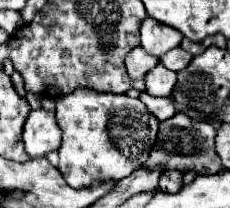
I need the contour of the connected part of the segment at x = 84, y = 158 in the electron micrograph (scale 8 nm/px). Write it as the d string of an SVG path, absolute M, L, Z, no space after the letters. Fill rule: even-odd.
M77 88L71 94L57 98L57 122L63 130L59 170L73 188L85 188L91 182L117 182L133 170L143 168L159 130L159 120L139 98L103 94L89 88ZM109 118L113 118L113 130L109 130Z

